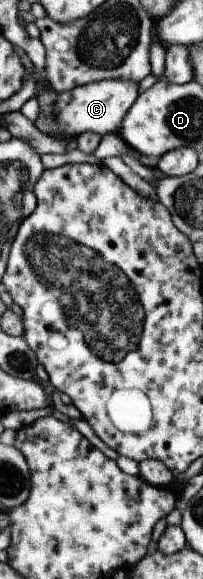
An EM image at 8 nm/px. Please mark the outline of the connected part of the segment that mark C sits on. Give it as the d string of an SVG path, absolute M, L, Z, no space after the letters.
M113 79L102 82L87 84L76 87L73 91L58 93L57 99L57 119L61 125L61 135L51 135L55 139L65 139L69 143L71 138L77 141L80 134L93 131L101 137L119 132L127 113L135 105L139 93L139 83L137 81L127 81L127 79Z

